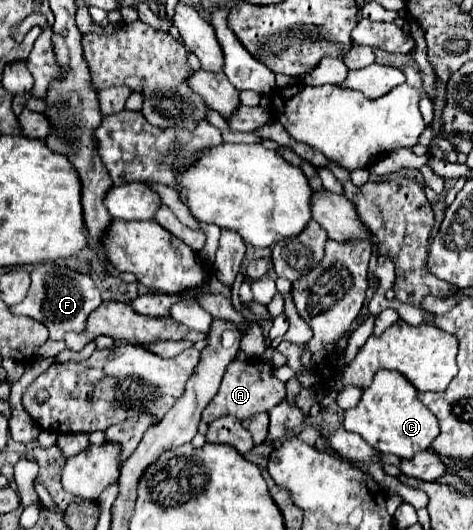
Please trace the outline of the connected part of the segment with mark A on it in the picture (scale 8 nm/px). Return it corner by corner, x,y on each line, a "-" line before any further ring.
234,360
228,366
228,370
226,370
226,374
222,378
222,384
220,384
218,394
204,408
202,422
210,424
210,422
214,422
220,416
236,416
240,420
246,420
246,418
252,418
252,416
256,416
260,412
272,410
284,398
286,398
284,384
270,374
270,366
266,362
262,362
262,360
246,360
246,362

